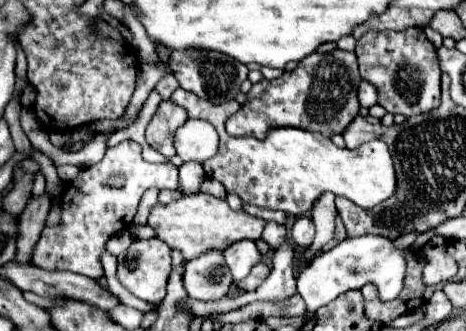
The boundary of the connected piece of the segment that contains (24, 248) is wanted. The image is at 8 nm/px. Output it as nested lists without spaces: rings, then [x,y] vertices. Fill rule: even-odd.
[[[46,191],[38,197],[30,197],[30,201],[26,203],[26,209],[20,215],[22,233],[18,237],[16,261],[26,263],[26,257],[30,257],[30,249],[34,249],[34,241],[38,241],[44,229],[44,221],[50,211],[50,205],[52,205],[52,195]]]

